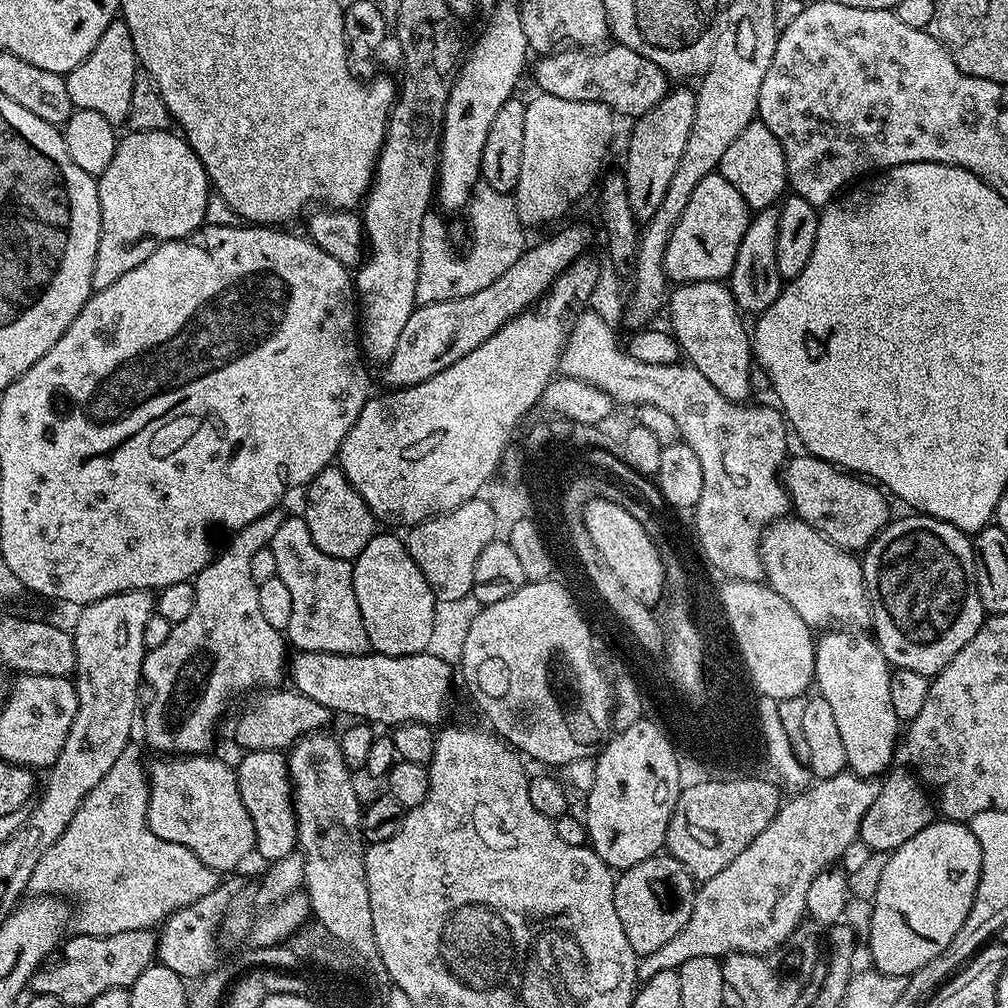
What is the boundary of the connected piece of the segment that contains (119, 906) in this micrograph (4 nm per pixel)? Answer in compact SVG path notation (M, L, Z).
M136 746L128 747L120 755L118 762L114 762L114 766L110 766L106 778L102 778L102 782L98 782L98 786L94 786L94 790L90 790L90 794L86 794L86 798L78 806L70 826L66 826L62 838L58 838L58 842L54 842L54 846L50 846L50 850L46 850L46 854L42 854L42 858L38 858L38 866L34 866L34 874L30 874L30 882L26 886L29 893L38 896L55 896L71 902L74 907L70 912L70 928L73 933L82 936L113 936L114 934L126 934L126 930L155 929L171 912L177 912L180 908L198 902L198 898L206 898L206 894L213 892L216 887L218 887L218 873L210 866L206 866L206 862L202 862L202 858L198 858L190 850L186 850L186 846L178 846L178 842L166 842L162 838L158 838L158 834L154 834L154 830L150 830L148 825L148 773L145 761L140 761L140 752Z

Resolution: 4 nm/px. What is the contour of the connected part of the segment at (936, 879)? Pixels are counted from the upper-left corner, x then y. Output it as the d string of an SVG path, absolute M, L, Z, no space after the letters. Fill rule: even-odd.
M940 818L928 824L926 830L918 830L910 842L902 842L889 855L877 894L870 901L871 967L887 976L907 978L938 958L954 942L954 934L962 930L962 922L970 914L981 870L982 850L967 823Z

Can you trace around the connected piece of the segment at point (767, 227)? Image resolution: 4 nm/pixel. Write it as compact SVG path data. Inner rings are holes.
M775 207L763 208L749 219L746 234L742 234L742 246L738 246L738 258L734 258L730 277L732 296L741 313L762 313L780 297L782 277L778 274L776 257L779 222L780 213Z

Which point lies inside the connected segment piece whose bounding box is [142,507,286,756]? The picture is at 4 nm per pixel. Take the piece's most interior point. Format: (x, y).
(225, 646)

